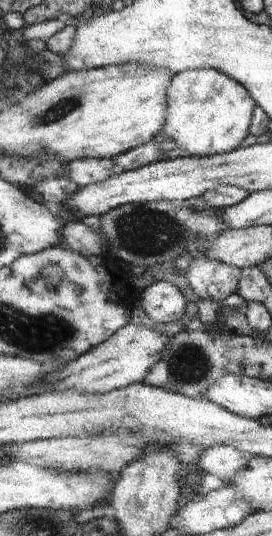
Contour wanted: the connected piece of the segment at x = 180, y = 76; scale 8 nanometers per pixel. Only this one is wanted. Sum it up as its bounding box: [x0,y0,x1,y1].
[158,67,256,157]

